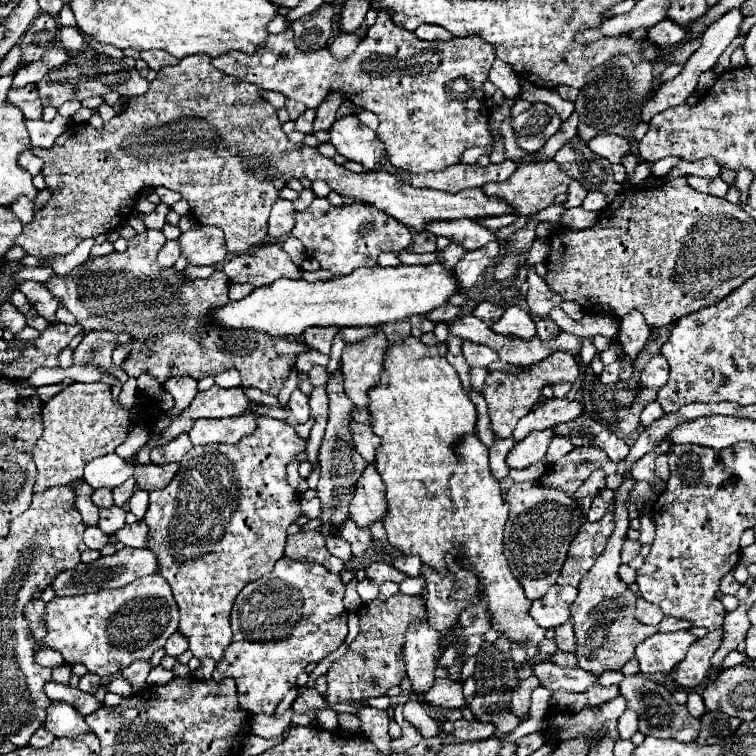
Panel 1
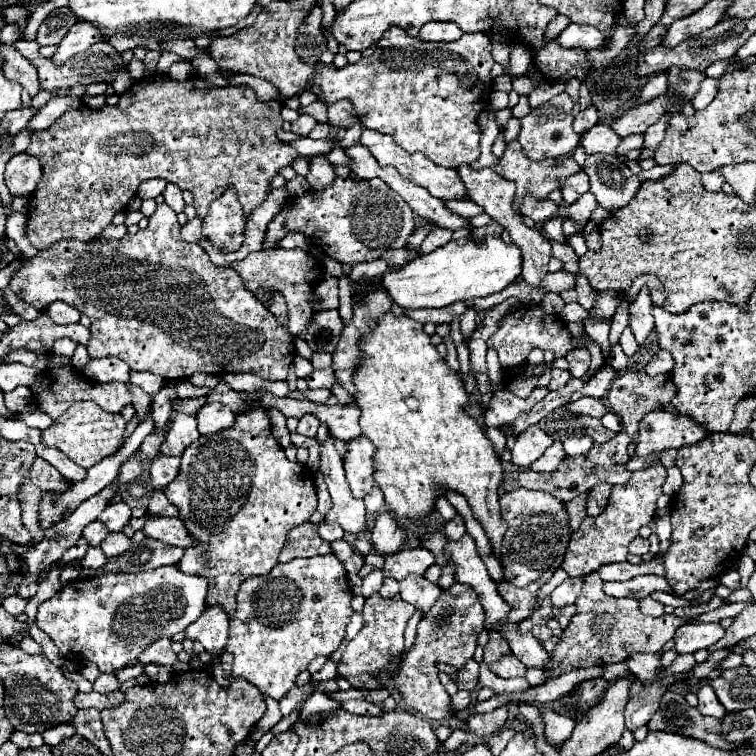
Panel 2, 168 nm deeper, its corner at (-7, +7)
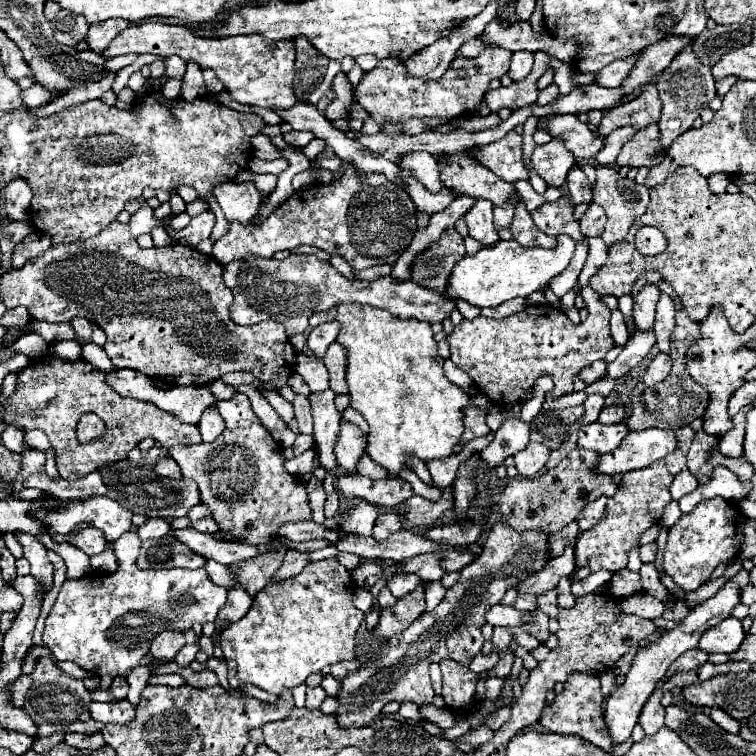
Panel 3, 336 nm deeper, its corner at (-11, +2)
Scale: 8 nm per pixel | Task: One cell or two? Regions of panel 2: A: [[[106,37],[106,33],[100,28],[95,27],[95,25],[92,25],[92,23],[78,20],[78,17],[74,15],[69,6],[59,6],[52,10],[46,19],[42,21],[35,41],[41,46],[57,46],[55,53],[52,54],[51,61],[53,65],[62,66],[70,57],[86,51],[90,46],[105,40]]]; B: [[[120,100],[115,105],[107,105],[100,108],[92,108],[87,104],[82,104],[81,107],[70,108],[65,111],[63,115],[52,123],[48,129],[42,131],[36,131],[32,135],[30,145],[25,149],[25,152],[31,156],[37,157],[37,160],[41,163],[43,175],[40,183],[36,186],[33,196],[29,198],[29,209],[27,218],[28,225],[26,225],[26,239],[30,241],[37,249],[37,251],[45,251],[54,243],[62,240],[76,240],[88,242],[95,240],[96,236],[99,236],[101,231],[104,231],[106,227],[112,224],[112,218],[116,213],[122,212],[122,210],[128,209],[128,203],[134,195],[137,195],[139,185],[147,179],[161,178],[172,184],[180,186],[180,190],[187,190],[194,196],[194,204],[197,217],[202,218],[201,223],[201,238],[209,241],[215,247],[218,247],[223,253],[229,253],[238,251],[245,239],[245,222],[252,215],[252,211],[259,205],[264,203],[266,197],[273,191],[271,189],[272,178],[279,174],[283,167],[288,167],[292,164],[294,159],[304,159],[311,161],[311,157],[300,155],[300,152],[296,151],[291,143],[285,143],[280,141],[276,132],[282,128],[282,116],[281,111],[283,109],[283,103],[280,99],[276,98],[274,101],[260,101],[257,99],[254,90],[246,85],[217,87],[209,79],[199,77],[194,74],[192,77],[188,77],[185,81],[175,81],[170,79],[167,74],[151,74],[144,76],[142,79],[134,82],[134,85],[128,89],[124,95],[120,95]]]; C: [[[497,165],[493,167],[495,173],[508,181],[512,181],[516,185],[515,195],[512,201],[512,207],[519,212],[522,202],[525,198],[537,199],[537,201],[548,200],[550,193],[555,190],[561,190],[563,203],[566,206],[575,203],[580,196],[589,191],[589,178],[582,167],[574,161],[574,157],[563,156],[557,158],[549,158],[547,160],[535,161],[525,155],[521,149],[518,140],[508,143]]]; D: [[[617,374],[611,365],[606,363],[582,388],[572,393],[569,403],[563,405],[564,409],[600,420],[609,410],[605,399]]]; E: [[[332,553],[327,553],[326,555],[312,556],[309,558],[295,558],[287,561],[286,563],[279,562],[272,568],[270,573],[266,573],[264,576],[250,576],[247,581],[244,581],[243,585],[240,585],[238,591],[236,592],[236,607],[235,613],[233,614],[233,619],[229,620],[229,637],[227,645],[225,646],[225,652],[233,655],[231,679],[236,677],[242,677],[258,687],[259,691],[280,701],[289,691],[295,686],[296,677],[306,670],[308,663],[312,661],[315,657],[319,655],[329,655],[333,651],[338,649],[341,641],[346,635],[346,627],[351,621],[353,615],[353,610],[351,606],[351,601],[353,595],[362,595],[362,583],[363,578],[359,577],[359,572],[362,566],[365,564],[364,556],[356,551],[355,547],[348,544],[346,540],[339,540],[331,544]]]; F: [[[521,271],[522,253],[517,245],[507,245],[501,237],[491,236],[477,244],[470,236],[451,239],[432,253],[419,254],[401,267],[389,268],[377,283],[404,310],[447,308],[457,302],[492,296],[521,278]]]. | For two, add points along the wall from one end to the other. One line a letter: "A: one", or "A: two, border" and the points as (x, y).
A: two, border (78, 21), (65, 33), (58, 45)
B: two, border (203, 219), (209, 206), (225, 190), (231, 188), (236, 194), (246, 220)
C: two, border (581, 170), (572, 174), (563, 183), (561, 189)
D: two, border (604, 399), (585, 395), (569, 402)
E: two, border (333, 552), (344, 567), (346, 577), (349, 580), (348, 586), (353, 594)
F: one

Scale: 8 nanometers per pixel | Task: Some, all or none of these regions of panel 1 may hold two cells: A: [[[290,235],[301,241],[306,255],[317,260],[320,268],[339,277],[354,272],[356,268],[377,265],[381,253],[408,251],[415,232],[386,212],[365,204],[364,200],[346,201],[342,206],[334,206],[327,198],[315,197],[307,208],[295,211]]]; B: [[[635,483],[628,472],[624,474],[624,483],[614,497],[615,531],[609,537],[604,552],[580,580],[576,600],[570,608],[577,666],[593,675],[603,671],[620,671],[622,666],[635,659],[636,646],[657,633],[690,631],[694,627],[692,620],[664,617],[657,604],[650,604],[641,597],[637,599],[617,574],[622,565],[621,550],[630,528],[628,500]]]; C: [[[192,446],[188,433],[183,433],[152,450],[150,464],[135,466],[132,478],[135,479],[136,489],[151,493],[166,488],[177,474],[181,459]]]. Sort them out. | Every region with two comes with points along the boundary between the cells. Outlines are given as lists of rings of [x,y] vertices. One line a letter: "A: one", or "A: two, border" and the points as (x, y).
A: one
B: two, border (637, 599), (635, 601), (634, 615), (641, 622), (656, 624), (664, 617)
C: two, border (151, 463), (165, 464), (178, 463)

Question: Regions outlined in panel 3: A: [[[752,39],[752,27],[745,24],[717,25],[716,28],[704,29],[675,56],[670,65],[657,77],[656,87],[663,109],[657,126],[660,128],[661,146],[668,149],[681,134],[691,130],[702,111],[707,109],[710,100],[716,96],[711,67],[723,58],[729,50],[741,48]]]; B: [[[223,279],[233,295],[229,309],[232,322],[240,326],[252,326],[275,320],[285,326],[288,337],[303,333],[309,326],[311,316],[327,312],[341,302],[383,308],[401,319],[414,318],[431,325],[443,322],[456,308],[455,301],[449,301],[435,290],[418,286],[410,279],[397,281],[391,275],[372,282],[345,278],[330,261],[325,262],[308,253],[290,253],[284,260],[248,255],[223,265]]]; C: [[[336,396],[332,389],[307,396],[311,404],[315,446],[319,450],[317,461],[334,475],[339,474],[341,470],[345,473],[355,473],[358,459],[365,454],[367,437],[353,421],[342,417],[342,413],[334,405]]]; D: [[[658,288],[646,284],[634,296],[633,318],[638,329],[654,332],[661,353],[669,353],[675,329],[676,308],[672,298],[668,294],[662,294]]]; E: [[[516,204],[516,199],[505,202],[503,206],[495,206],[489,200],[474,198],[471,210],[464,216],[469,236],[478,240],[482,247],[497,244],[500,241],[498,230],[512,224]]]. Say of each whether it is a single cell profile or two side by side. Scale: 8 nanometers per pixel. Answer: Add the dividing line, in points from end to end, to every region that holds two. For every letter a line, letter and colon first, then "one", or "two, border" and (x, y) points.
A: two, border (692, 43), (692, 50), (696, 58), (710, 67)
B: one
C: two, border (342, 417), (339, 420), (337, 436), (333, 445), (333, 455), (340, 470)
D: two, border (660, 292), (654, 310), (653, 330)
E: two, border (493, 205), (492, 223), (497, 231)

